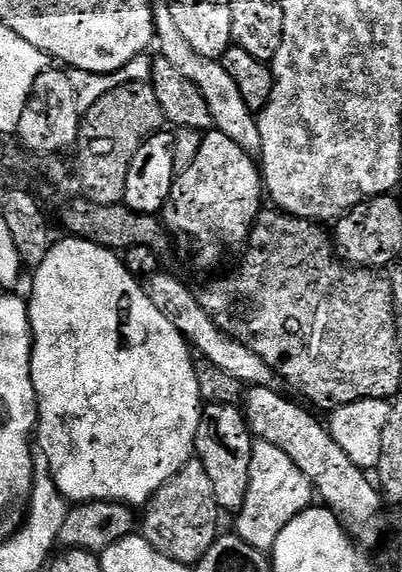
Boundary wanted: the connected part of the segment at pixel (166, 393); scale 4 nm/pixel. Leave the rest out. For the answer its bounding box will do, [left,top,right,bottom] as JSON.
[28,238,203,506]

